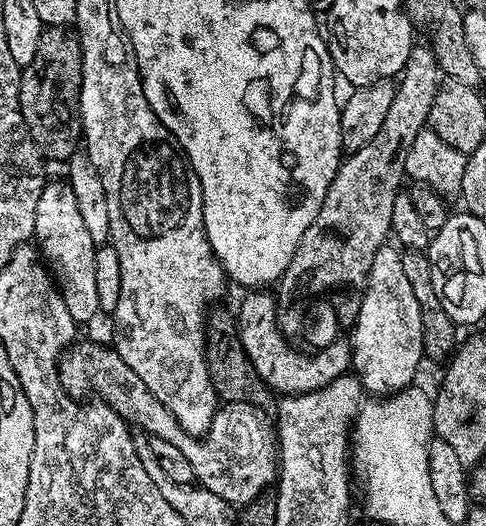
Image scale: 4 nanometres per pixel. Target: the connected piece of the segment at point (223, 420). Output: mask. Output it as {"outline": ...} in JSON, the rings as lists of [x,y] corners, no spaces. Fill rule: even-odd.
{"outline":[[[233,402],[222,405],[212,420],[209,434],[209,439],[211,439],[208,447],[211,448],[209,456],[203,460],[197,458],[195,462],[196,481],[203,486],[209,478],[209,490],[234,506],[249,504],[257,499],[270,483],[272,485],[276,481],[279,474],[279,464],[274,449],[269,448],[270,442],[271,445],[273,442],[273,434],[272,431],[270,434],[267,420],[262,414],[265,414],[262,407],[249,403]],[[227,454],[229,458],[225,458]],[[215,460],[223,462],[221,466],[223,466],[224,476],[213,476],[213,468],[217,468]],[[207,472],[209,476],[203,476]],[[211,478],[215,480],[215,484],[223,484],[223,486],[211,488]]]}

